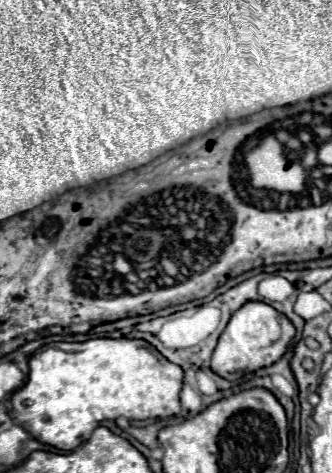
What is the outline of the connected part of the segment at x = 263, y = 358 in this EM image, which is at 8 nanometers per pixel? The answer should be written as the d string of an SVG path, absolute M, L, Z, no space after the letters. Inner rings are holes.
M246 302L246 306L232 314L226 330L222 332L212 354L212 370L226 380L238 380L244 374L272 366L286 354L294 334L294 324L276 308L266 302Z

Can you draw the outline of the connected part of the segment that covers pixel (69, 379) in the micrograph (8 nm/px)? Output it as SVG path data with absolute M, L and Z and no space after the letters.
M92 338L80 344L68 344L68 342L46 344L42 350L32 354L28 364L30 364L30 374L26 384L22 386L22 390L16 390L10 398L14 418L38 442L50 444L64 452L72 452L82 442L86 442L102 420L116 420L120 416L128 420L170 418L178 416L182 410L180 390L184 382L184 370L168 362L158 350L154 350L144 340Z

